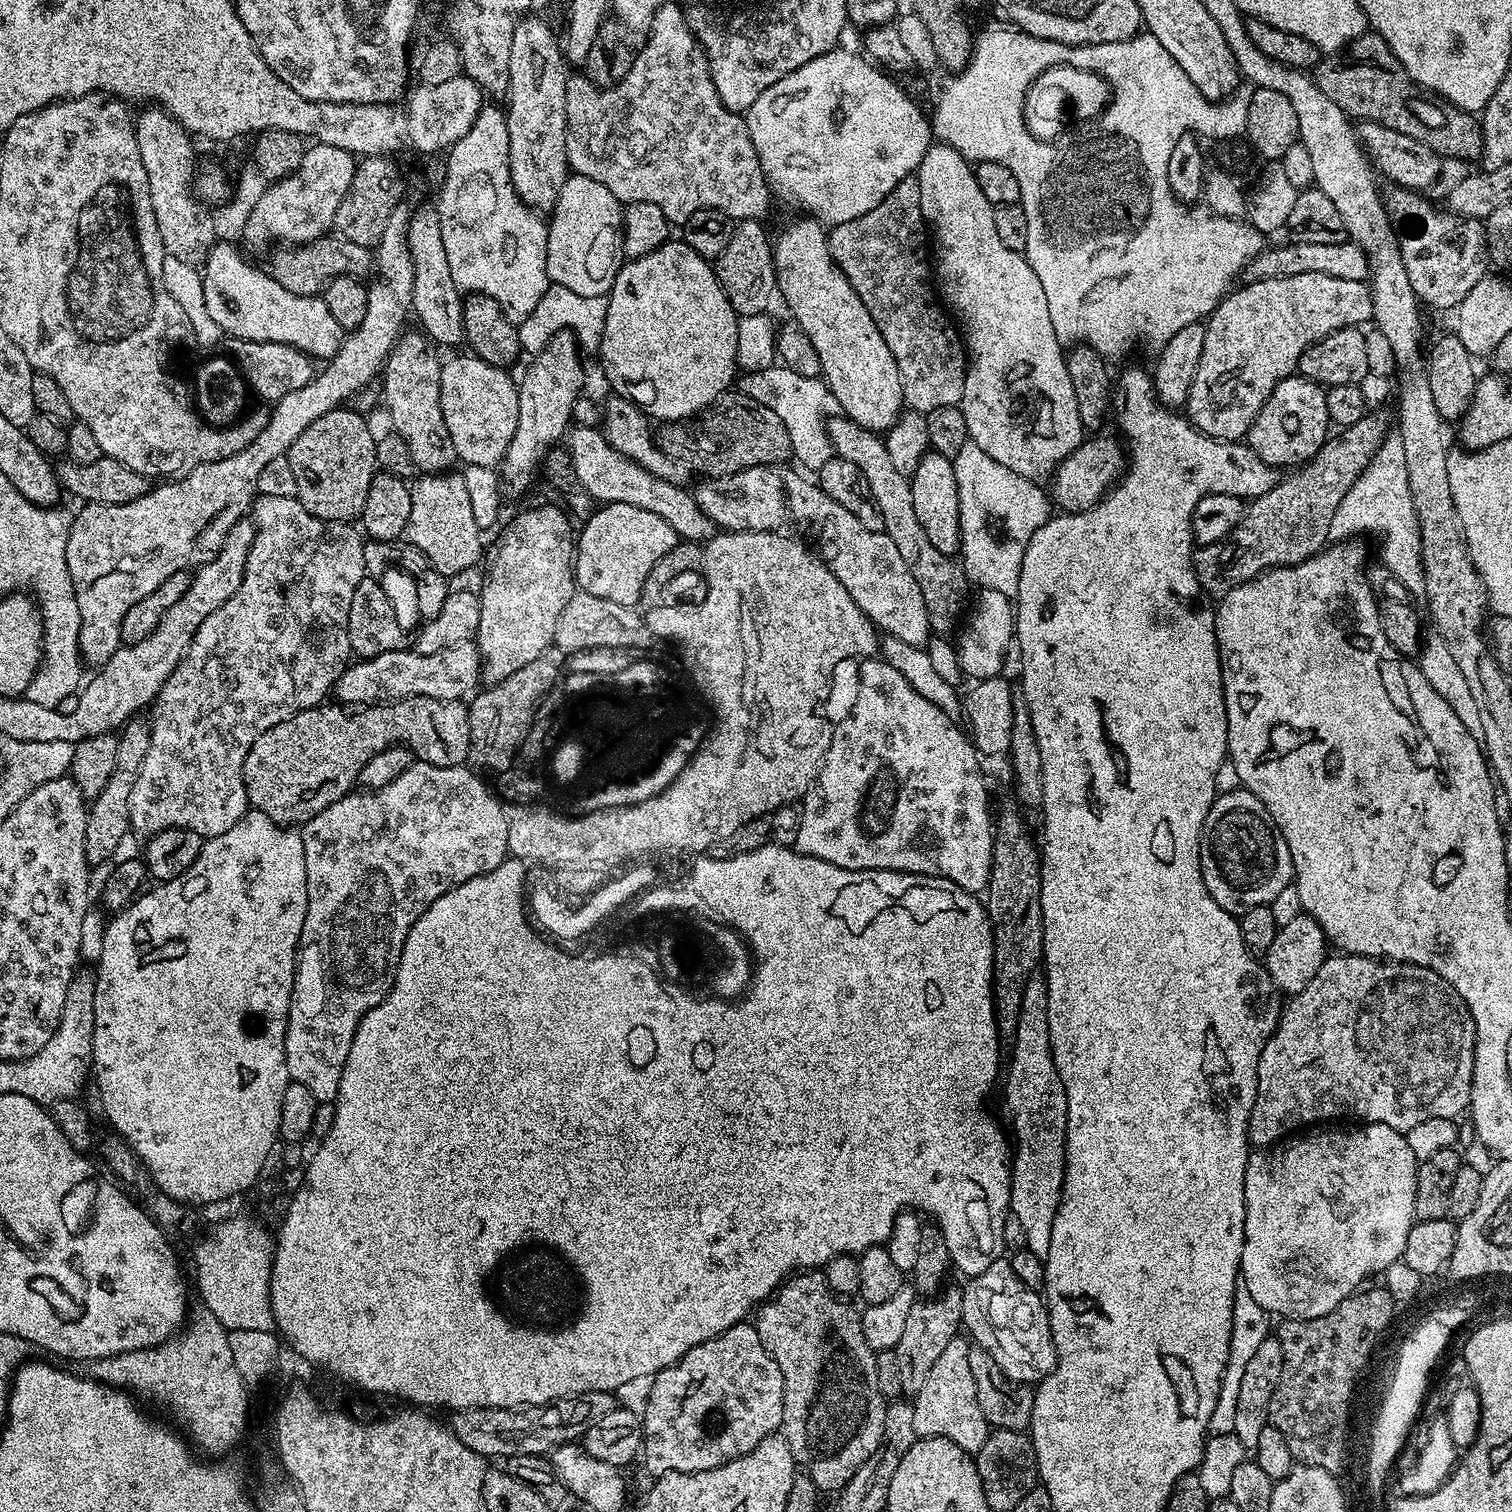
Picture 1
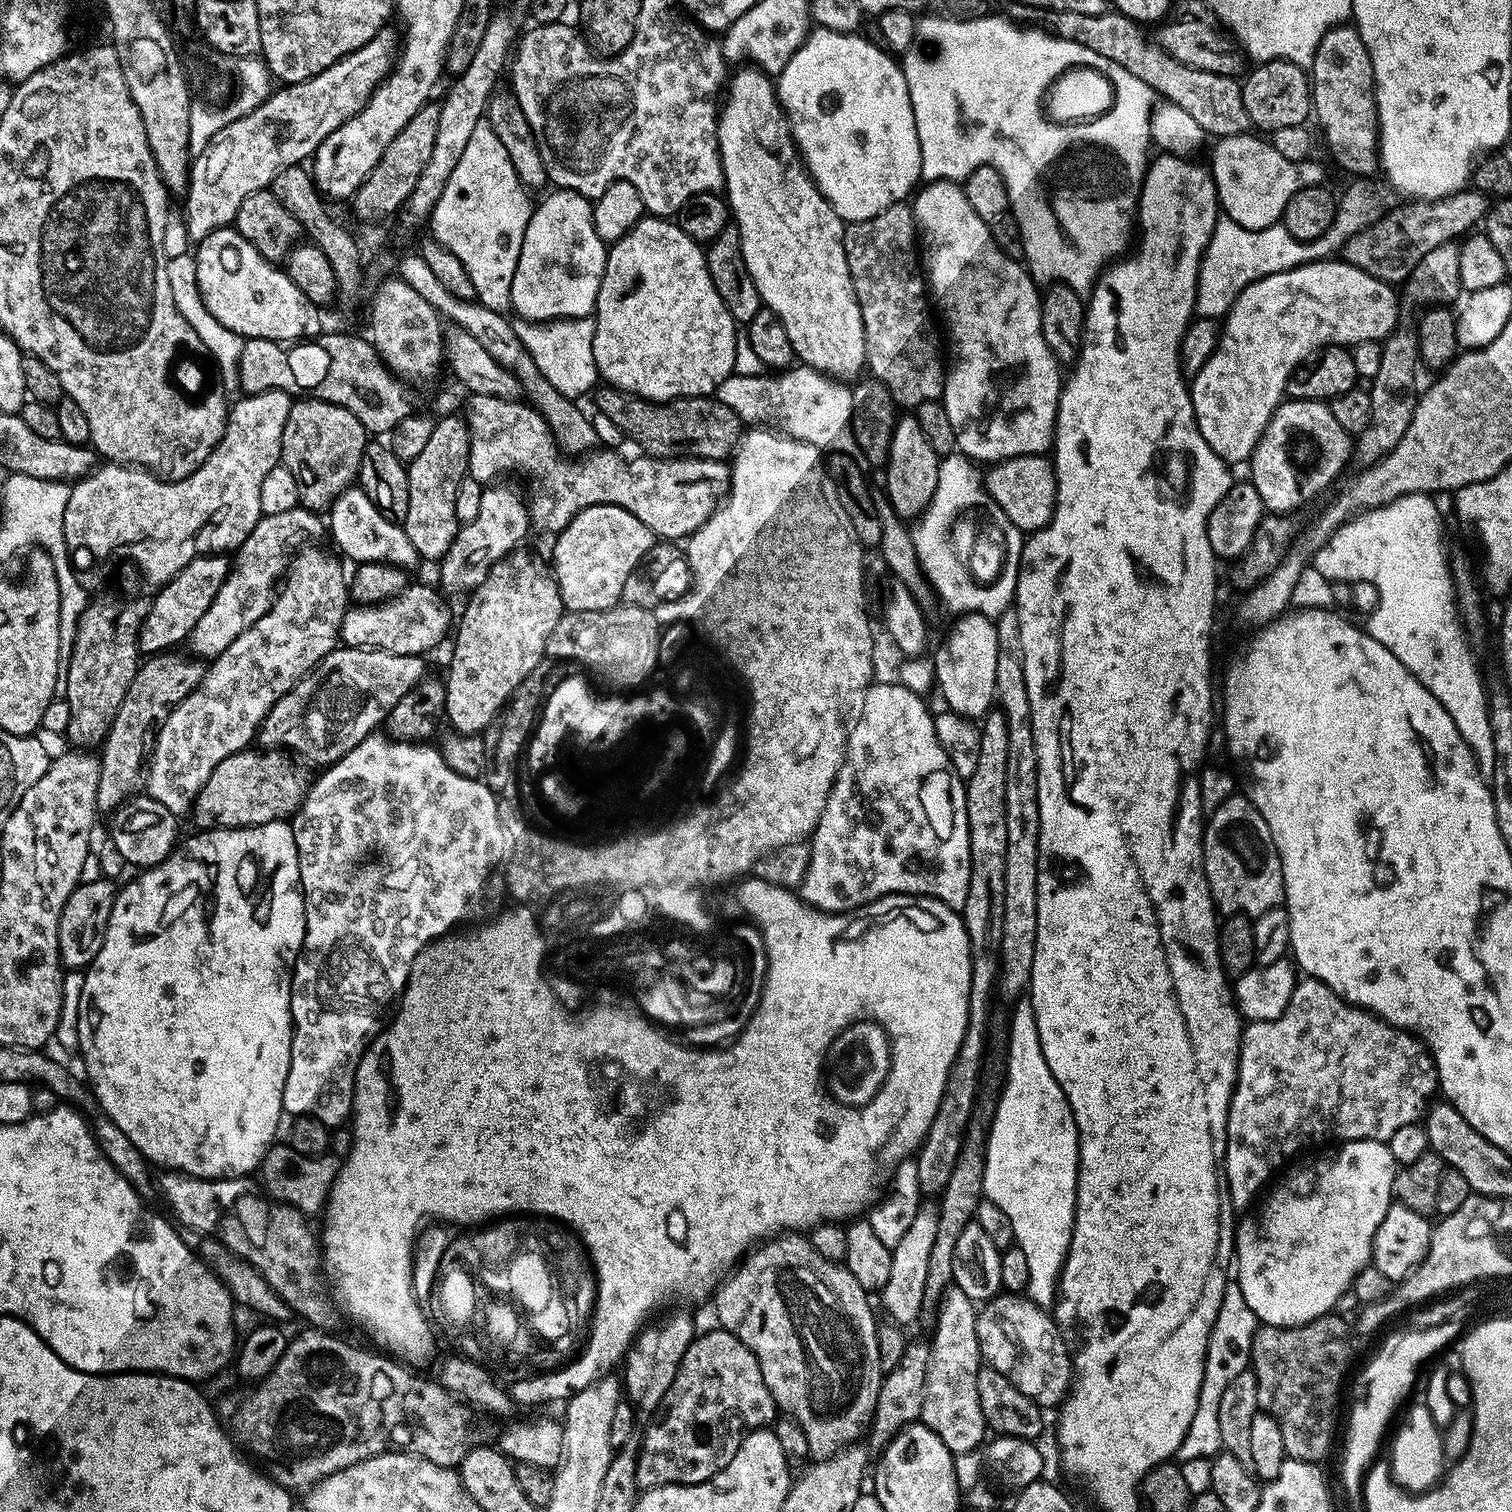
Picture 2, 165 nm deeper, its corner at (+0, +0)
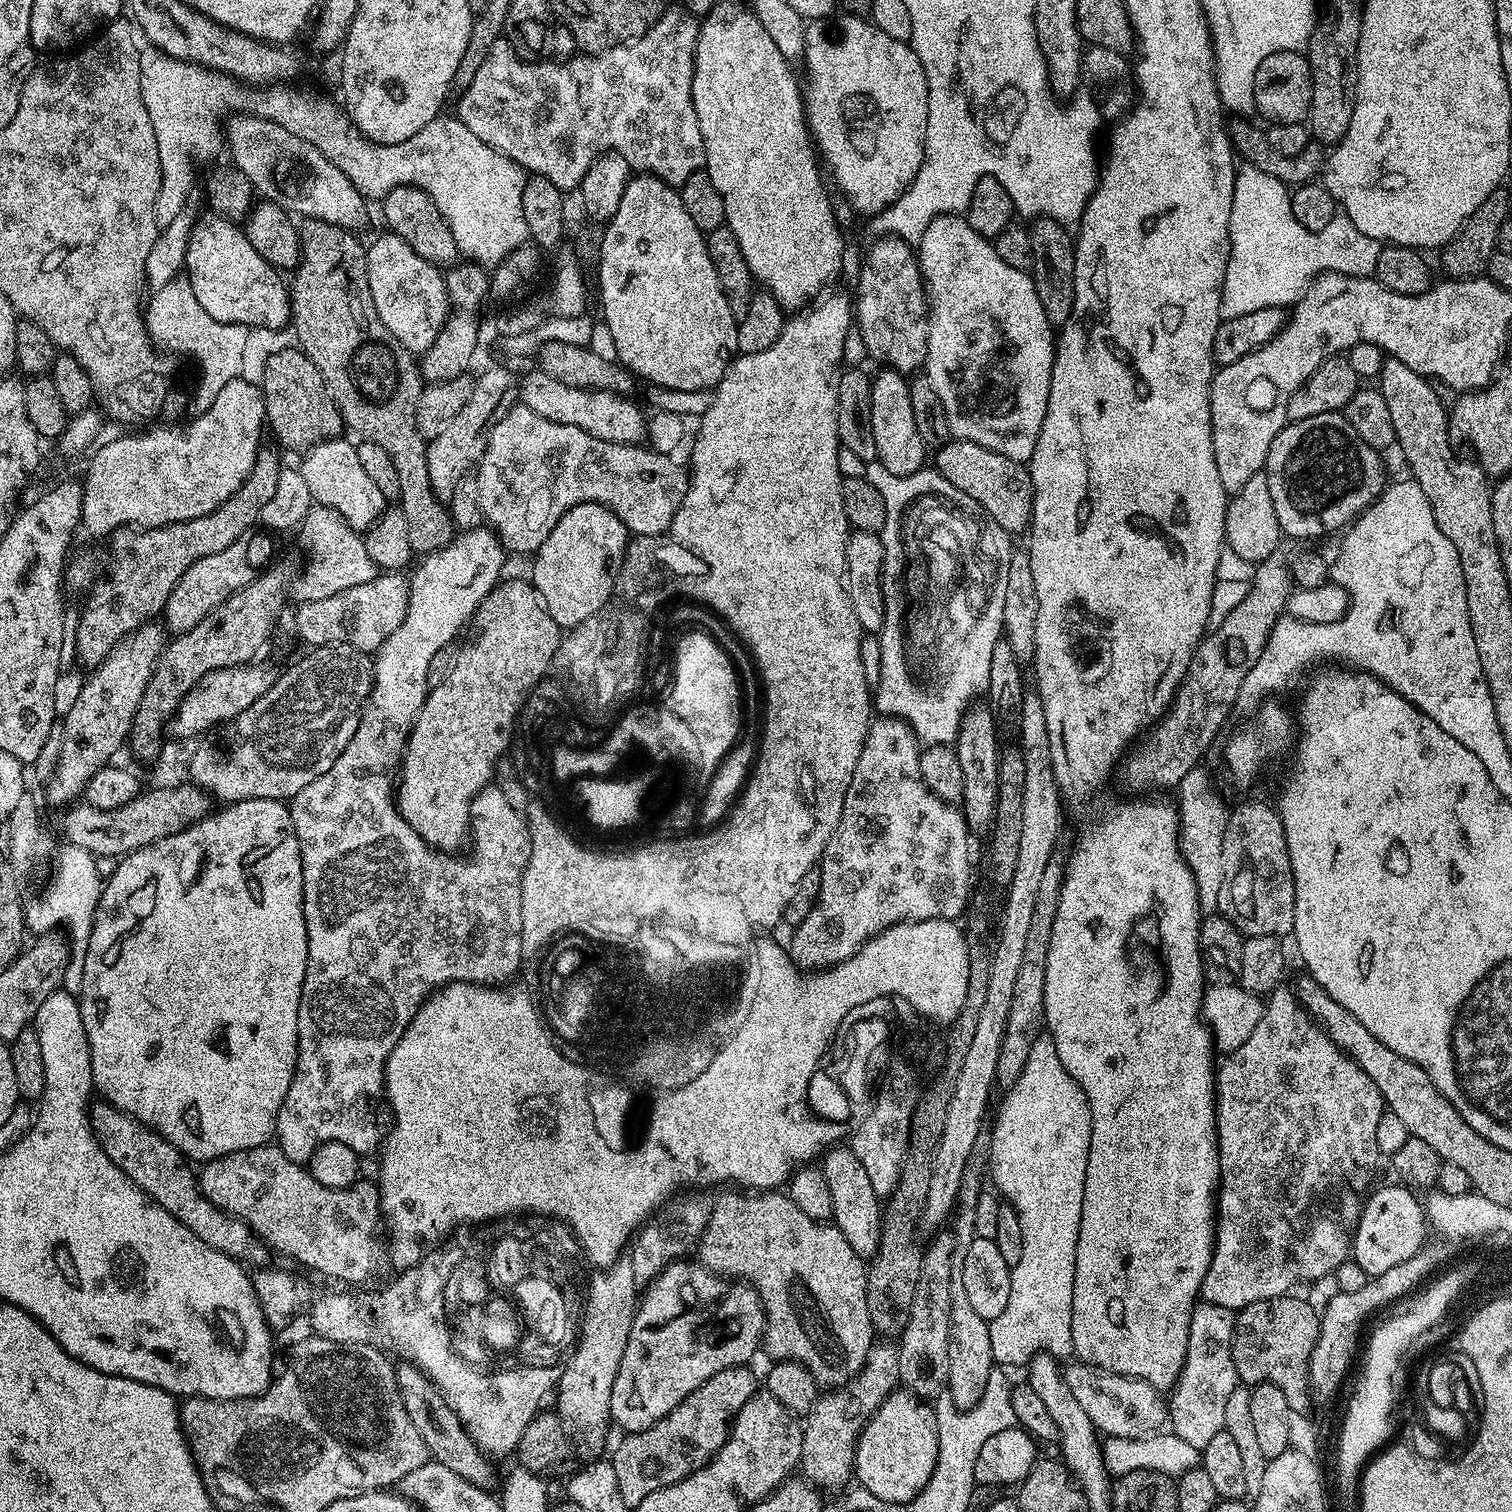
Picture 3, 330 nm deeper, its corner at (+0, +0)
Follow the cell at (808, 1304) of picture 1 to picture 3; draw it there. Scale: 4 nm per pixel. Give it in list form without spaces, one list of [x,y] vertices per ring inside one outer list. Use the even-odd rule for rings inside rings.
[[[740,1190],[724,1191],[728,1192],[722,1193],[717,1198],[716,1204],[714,1200],[714,1203],[711,1205],[708,1214],[708,1224],[704,1227],[704,1233],[700,1236],[698,1245],[698,1253],[700,1252],[700,1256],[698,1256],[699,1263],[703,1264],[705,1268],[709,1268],[711,1272],[717,1272],[722,1277],[743,1278],[755,1288],[760,1296],[760,1301],[764,1304],[764,1338],[762,1348],[765,1353],[768,1351],[772,1355],[771,1359],[773,1361],[793,1360],[802,1366],[806,1366],[806,1370],[810,1370],[814,1382],[828,1390],[850,1383],[860,1373],[866,1358],[872,1353],[874,1347],[874,1341],[872,1341],[874,1329],[870,1322],[870,1310],[866,1306],[866,1278],[868,1277],[868,1270],[865,1257],[854,1254],[854,1250],[850,1250],[850,1242],[846,1242],[846,1238],[842,1238],[842,1234],[837,1230],[835,1224],[815,1220],[810,1218],[810,1214],[802,1214],[802,1210],[798,1210],[798,1206],[783,1191],[760,1190],[755,1194],[745,1194]]]

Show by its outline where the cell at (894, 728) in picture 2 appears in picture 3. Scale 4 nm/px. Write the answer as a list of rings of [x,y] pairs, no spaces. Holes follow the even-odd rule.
[[[876,718],[871,721],[868,737],[864,739],[864,749],[858,758],[858,766],[854,766],[854,774],[850,778],[850,786],[846,790],[846,798],[842,806],[842,818],[818,861],[821,872],[821,890],[818,892],[816,905],[791,933],[793,936],[792,948],[790,944],[790,955],[797,968],[801,970],[827,970],[832,968],[844,960],[849,960],[870,937],[878,935],[892,924],[899,924],[901,920],[956,920],[965,915],[970,903],[968,887],[972,884],[972,860],[968,857],[970,829],[964,821],[963,811],[955,803],[948,803],[941,797],[936,796],[924,784],[924,780],[920,776],[921,753],[921,745],[909,724],[895,718]]]

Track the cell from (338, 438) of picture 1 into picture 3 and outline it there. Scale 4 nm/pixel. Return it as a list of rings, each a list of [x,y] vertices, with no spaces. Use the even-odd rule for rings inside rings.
[[[299,347],[280,348],[264,364],[264,418],[270,432],[284,448],[307,450],[325,440],[335,440],[345,431],[344,419],[336,409],[318,366]]]

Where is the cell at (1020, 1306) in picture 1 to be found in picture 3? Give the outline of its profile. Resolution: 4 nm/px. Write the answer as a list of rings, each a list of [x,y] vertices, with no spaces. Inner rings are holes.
[[[1075,1363],[1063,1369],[1064,1381],[1070,1386],[1074,1398],[1078,1398],[1090,1422],[1094,1422],[1097,1433],[1137,1440],[1139,1436],[1147,1436],[1165,1427],[1166,1400],[1160,1397],[1163,1396],[1161,1389],[1135,1376],[1119,1376],[1113,1372],[1101,1372],[1090,1364]]]

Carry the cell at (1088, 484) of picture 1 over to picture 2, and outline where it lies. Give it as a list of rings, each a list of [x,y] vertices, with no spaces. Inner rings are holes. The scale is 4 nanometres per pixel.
[[[1047,455],[1015,456],[1013,460],[993,463],[989,468],[992,469],[986,472],[986,487],[1006,510],[1008,520],[1014,522],[1021,532],[1031,534],[1052,521],[1052,513],[1056,511],[1058,479],[1053,461]]]

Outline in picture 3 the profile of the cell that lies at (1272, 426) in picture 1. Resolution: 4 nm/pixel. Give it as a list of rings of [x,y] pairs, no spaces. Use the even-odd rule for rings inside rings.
[[[1327,412],[1315,418],[1285,423],[1274,442],[1270,442],[1263,470],[1270,484],[1270,498],[1274,501],[1274,514],[1278,514],[1281,533],[1285,537],[1293,536],[1296,540],[1316,540],[1327,532],[1339,533],[1347,529],[1356,517],[1380,499],[1386,487],[1384,464],[1380,456],[1377,449],[1366,446],[1366,442],[1356,437],[1340,412]]]

